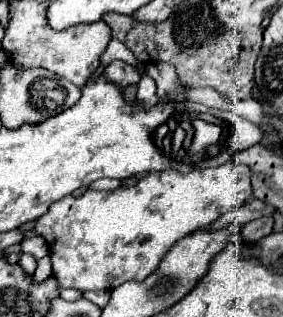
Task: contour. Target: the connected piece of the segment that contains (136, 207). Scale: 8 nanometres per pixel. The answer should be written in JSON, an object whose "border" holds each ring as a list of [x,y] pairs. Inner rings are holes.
{"border":[[[226,162],[216,168],[192,170],[188,174],[178,174],[174,170],[154,172],[142,178],[136,186],[116,188],[112,192],[88,190],[80,198],[66,196],[50,206],[46,214],[36,220],[36,234],[42,236],[52,252],[52,270],[60,286],[76,288],[76,290],[112,290],[128,280],[144,280],[148,278],[164,254],[184,236],[196,232],[198,228],[214,222],[224,212],[240,206],[250,200],[250,168],[242,162]]]}

